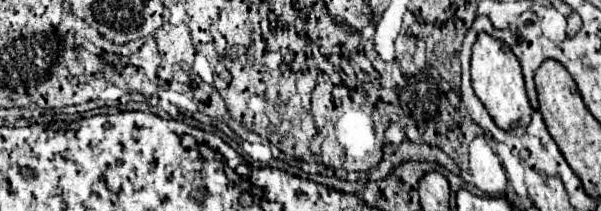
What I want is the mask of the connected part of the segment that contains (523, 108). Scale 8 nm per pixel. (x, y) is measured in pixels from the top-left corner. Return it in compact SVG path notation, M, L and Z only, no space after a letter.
M480 32L472 46L472 88L494 118L498 128L510 130L512 126L530 124L532 106L526 96L520 62L508 44L500 42L498 38L492 38L486 32Z

